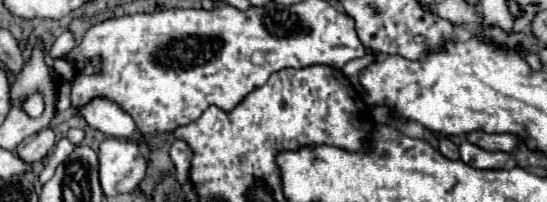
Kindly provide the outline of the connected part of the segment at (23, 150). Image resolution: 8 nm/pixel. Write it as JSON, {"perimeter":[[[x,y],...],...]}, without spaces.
{"perimeter":[[[43,129],[43,131],[23,139],[17,147],[17,155],[25,163],[35,163],[35,161],[45,159],[53,147],[55,147],[55,133],[51,129]]]}

